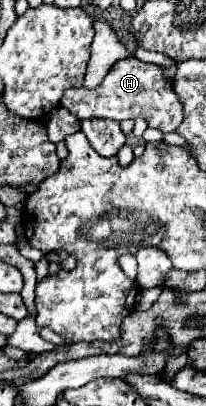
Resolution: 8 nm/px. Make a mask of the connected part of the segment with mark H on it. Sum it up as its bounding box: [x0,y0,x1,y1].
[60,58,182,132]

